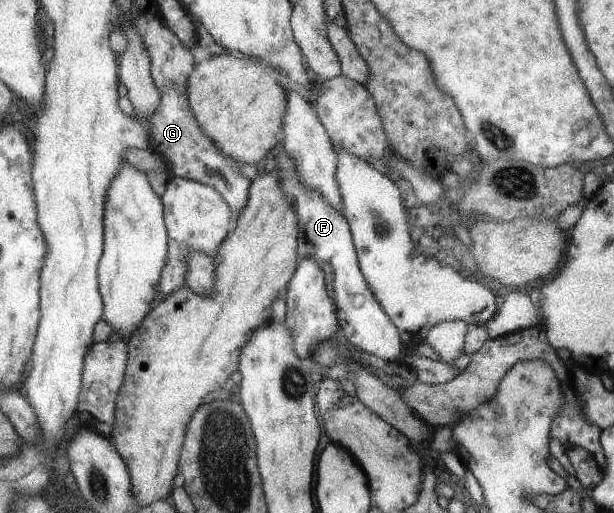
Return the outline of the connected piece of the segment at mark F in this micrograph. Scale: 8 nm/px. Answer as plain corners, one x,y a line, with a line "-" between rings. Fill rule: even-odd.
282,151
277,153
275,158
278,185
284,193
285,201
293,208
294,219
303,237
303,243
309,245
307,258
327,262
333,267
335,273
333,301
338,326
343,331
345,339
356,349
380,356
383,361
392,363
405,357
407,353
403,346
404,336
387,317
361,273
347,220
320,193
300,180
297,161
293,157

